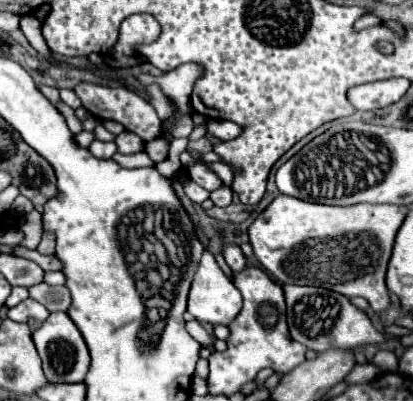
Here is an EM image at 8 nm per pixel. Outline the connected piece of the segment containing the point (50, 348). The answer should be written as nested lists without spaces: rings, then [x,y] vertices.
[[[53,312],[39,330],[33,332],[33,342],[37,344],[37,352],[43,362],[43,372],[51,384],[61,382],[83,382],[89,370],[89,350],[77,326],[65,312]]]

